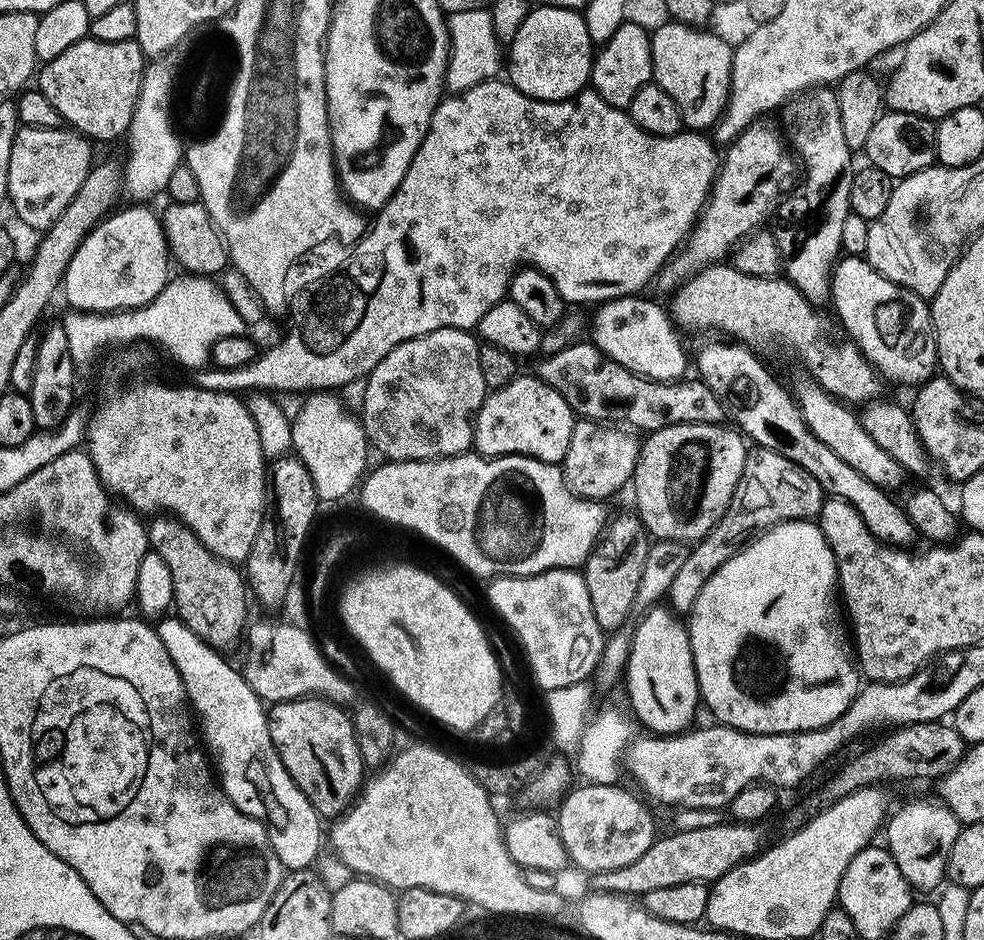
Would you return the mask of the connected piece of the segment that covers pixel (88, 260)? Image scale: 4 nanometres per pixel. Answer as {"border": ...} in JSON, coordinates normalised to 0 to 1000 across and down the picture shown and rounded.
{"border":[[[138,215],[106,231],[79,262],[65,293],[63,315],[79,332],[128,332],[155,320],[171,302],[173,269],[164,231]]]}

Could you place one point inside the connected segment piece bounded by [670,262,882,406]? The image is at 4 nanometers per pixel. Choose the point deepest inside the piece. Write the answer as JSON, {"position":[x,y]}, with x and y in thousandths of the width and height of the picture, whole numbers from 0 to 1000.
{"position":[733,318]}

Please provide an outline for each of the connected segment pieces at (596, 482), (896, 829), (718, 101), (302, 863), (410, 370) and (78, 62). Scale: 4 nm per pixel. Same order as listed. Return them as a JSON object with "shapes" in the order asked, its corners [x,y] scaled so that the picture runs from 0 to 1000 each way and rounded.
{"shapes":[[[[586,446],[581,452],[579,474],[575,474],[575,483],[571,490],[573,512],[587,528],[596,528],[599,532],[617,533],[617,528],[624,527],[629,519],[637,520],[639,518],[646,499],[646,488],[650,485],[651,471],[651,465],[637,454],[623,453],[621,450],[609,447]]],[[[927,851],[917,856],[911,865],[908,863],[900,872],[901,904],[909,913],[913,926],[917,926],[921,938],[931,947],[956,944],[955,935],[960,935],[963,926],[963,910],[967,907],[978,880],[962,857],[948,851]]],[[[686,23],[675,26],[662,39],[663,85],[689,109],[696,137],[723,137],[736,120],[742,100],[746,51],[723,32]]],[[[171,653],[158,665],[161,679],[165,679],[165,687],[169,687],[169,696],[177,704],[181,717],[191,738],[191,748],[201,767],[201,779],[205,784],[206,795],[217,814],[218,824],[228,844],[238,853],[242,861],[260,873],[266,873],[272,883],[272,890],[283,915],[292,927],[301,927],[316,922],[324,912],[327,898],[327,870],[322,866],[314,850],[303,839],[295,828],[291,815],[287,815],[287,806],[283,806],[283,798],[278,798],[278,789],[272,776],[272,760],[269,746],[258,738],[258,734],[250,726],[247,714],[231,702],[231,697],[214,689],[189,662],[185,662],[178,653]]],[[[470,349],[441,351],[400,368],[400,372],[396,372],[371,403],[368,450],[375,473],[394,489],[440,489],[443,485],[465,485],[477,480],[481,476],[484,437],[494,420],[487,372],[485,359]]],[[[137,41],[124,45],[80,43],[40,73],[39,97],[47,100],[55,117],[63,121],[65,132],[82,145],[95,151],[118,149],[121,145],[123,148],[134,132],[147,71],[147,57]]]]}

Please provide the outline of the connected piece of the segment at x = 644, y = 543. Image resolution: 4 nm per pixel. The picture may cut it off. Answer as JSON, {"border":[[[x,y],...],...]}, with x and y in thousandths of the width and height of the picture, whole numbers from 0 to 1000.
{"border":[[[639,543],[619,552],[614,559],[614,567],[602,582],[598,597],[591,601],[596,628],[600,628],[600,645],[604,645],[604,657],[608,657],[608,666],[616,674],[639,663],[660,580],[661,571],[649,548]]]}

